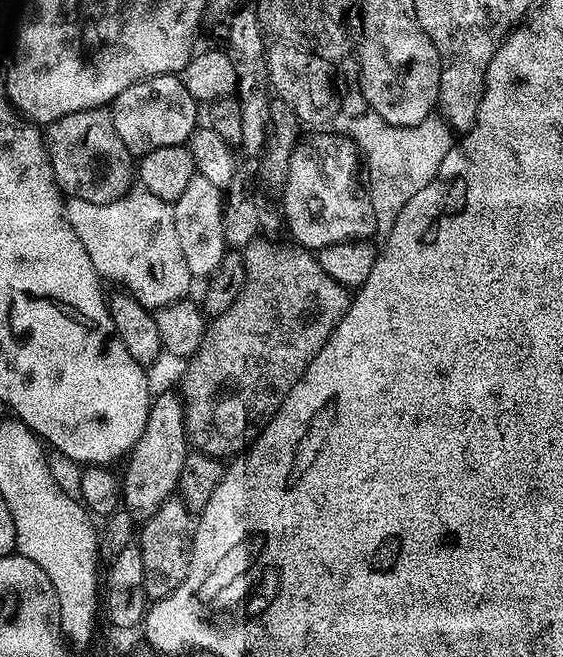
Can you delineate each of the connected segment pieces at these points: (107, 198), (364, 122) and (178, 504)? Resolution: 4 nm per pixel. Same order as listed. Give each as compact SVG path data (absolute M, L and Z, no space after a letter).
M107 107L63 116L51 125L49 132L52 133L46 136L48 161L52 163L56 185L65 197L90 204L112 204L128 195L134 184L134 157L126 150L122 138L118 138Z
M361 110L355 116L348 116L344 121L344 132L360 147L360 152L364 155L362 168L368 171L366 176L366 187L370 206L374 206L374 222L377 233L387 234L394 230L394 222L398 222L398 214L402 214L402 206L418 194L418 190L423 190L425 186L430 186L432 179L438 174L438 166L442 166L442 158L452 148L454 143L454 133L447 123L440 118L429 118L423 120L418 126L413 128L396 128L392 124L386 124L375 112L371 110Z
M179 498L167 500L153 516L143 521L138 532L138 547L142 554L142 567L146 569L146 594L149 601L166 598L178 590L186 578L186 570L190 570L196 522L197 517L188 511Z

